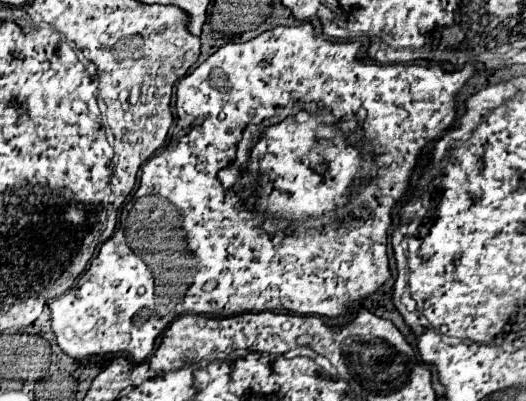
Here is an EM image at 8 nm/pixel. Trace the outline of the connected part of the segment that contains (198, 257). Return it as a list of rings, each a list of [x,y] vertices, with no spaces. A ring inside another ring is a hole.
[[[305,22],[301,26],[277,26],[271,28],[263,34],[259,34],[257,38],[243,42],[243,44],[227,44],[223,48],[219,48],[213,56],[209,56],[203,64],[199,64],[191,74],[189,80],[179,80],[177,82],[177,126],[171,132],[169,142],[159,150],[159,154],[155,154],[151,160],[145,162],[143,170],[141,170],[141,178],[139,178],[139,188],[133,192],[133,196],[127,200],[127,204],[123,204],[121,210],[121,218],[119,218],[119,228],[115,230],[115,234],[101,246],[97,258],[91,262],[89,270],[85,274],[79,276],[79,280],[73,284],[71,290],[67,290],[63,296],[55,298],[49,308],[51,308],[51,328],[53,334],[57,338],[57,344],[61,346],[61,350],[65,354],[69,354],[71,358],[85,358],[89,354],[107,354],[107,352],[125,352],[129,354],[135,362],[143,362],[155,348],[155,338],[161,334],[161,330],[167,328],[169,322],[173,322],[177,316],[181,314],[213,314],[213,316],[233,316],[233,314],[241,314],[241,312],[263,312],[263,310],[271,310],[271,312],[293,312],[293,314],[319,314],[319,316],[327,316],[327,318],[339,318],[339,316],[349,316],[349,304],[359,300],[359,298],[367,298],[371,296],[389,276],[389,258],[387,258],[387,230],[391,226],[391,210],[395,206],[395,202],[399,202],[399,198],[405,194],[407,184],[409,184],[409,176],[417,164],[417,158],[421,154],[421,150],[435,138],[441,138],[441,134],[445,134],[445,130],[455,122],[455,96],[457,92],[465,86],[465,82],[475,76],[475,68],[473,66],[465,66],[463,70],[457,72],[445,72],[441,66],[417,66],[417,64],[371,64],[363,58],[359,58],[359,44],[357,42],[329,42],[325,40],[325,36],[321,36],[315,26],[311,22]],[[287,100],[293,102],[317,102],[321,108],[327,108],[329,112],[333,112],[335,120],[349,120],[357,114],[357,110],[361,106],[365,106],[367,110],[367,118],[365,124],[359,124],[361,132],[355,132],[351,138],[353,140],[361,140],[365,150],[371,152],[371,156],[375,158],[377,170],[371,176],[365,176],[365,184],[369,184],[371,180],[375,180],[375,184],[379,186],[379,192],[375,194],[377,198],[377,208],[369,210],[369,208],[361,208],[355,206],[347,216],[343,216],[341,222],[333,222],[327,226],[299,226],[295,230],[277,230],[275,234],[267,236],[267,232],[263,232],[263,223],[266,216],[259,217],[259,212],[256,209],[248,210],[243,208],[248,199],[240,197],[244,189],[242,183],[236,183],[229,190],[223,188],[223,184],[217,178],[217,172],[227,168],[233,160],[235,160],[235,152],[237,152],[237,144],[241,140],[243,130],[249,124],[261,124],[263,120],[275,116],[275,108],[277,106],[287,106]],[[209,280],[217,280],[217,288],[211,292],[205,292],[203,286]]]

